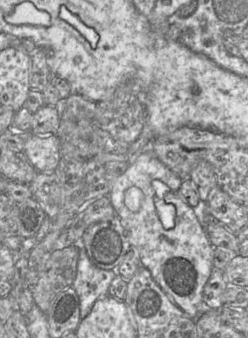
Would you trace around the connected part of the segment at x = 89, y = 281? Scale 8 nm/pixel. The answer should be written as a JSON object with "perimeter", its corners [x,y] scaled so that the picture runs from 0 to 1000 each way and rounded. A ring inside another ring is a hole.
{"perimeter":[[[331,710],[298,722],[319,740],[310,805],[290,849],[319,879],[323,935],[343,941],[371,917],[391,888],[440,873],[452,828],[468,799],[419,799],[383,787],[359,766]]]}

